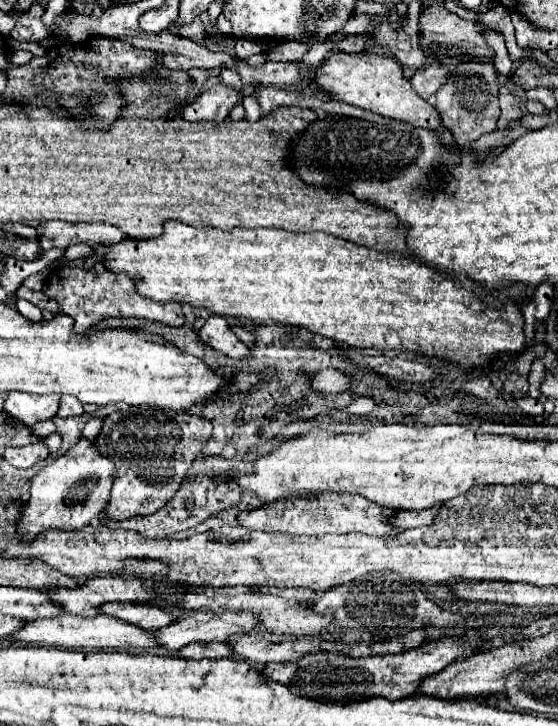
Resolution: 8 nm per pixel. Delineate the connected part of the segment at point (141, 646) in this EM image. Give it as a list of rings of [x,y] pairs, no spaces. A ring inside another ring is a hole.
[[[61,614],[53,618],[41,618],[41,620],[25,620],[25,628],[21,632],[13,634],[15,640],[27,642],[31,646],[47,646],[47,648],[59,648],[59,650],[109,650],[109,652],[143,652],[149,648],[155,648],[155,636],[153,632],[141,630],[133,624],[127,624],[123,620],[117,620],[113,616],[73,616],[73,614]]]

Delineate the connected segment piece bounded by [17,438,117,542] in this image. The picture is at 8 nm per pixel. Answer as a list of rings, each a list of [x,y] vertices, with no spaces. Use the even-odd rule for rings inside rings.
[[[81,438],[77,444],[69,448],[67,454],[49,462],[39,470],[39,474],[31,480],[31,498],[23,508],[23,518],[19,522],[19,534],[23,540],[33,540],[39,532],[49,528],[59,530],[79,530],[89,524],[99,512],[105,510],[109,500],[109,492],[115,480],[113,460],[109,456],[101,456],[97,452],[97,444],[93,440]]]

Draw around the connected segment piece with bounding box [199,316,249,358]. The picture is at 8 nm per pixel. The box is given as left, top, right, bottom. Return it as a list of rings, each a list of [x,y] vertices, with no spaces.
[[[209,316],[199,330],[199,336],[205,344],[219,350],[221,354],[227,354],[233,358],[249,356],[249,348],[235,336],[235,332],[231,330],[231,326],[223,316]]]

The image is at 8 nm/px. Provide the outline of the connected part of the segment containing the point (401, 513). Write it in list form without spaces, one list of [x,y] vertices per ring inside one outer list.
[[[441,506],[437,508],[427,508],[427,510],[397,510],[393,518],[389,518],[389,524],[393,528],[419,528],[419,526],[429,526],[433,524],[437,512]]]

